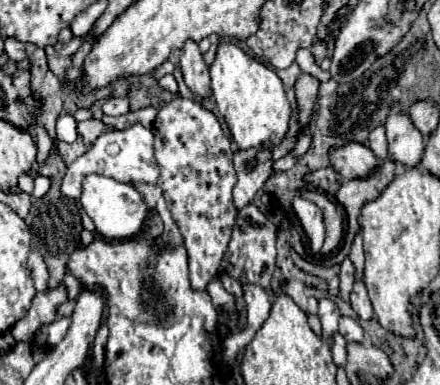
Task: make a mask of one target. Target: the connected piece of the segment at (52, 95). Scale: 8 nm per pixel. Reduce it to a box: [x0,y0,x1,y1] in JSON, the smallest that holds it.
[27,44,63,142]

